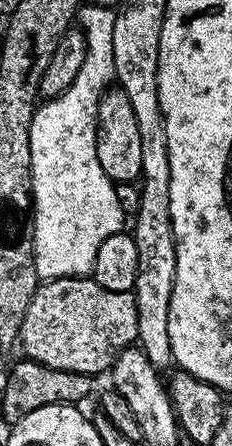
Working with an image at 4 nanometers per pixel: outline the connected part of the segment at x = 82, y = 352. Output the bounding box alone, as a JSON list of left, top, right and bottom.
[19,276,138,375]

